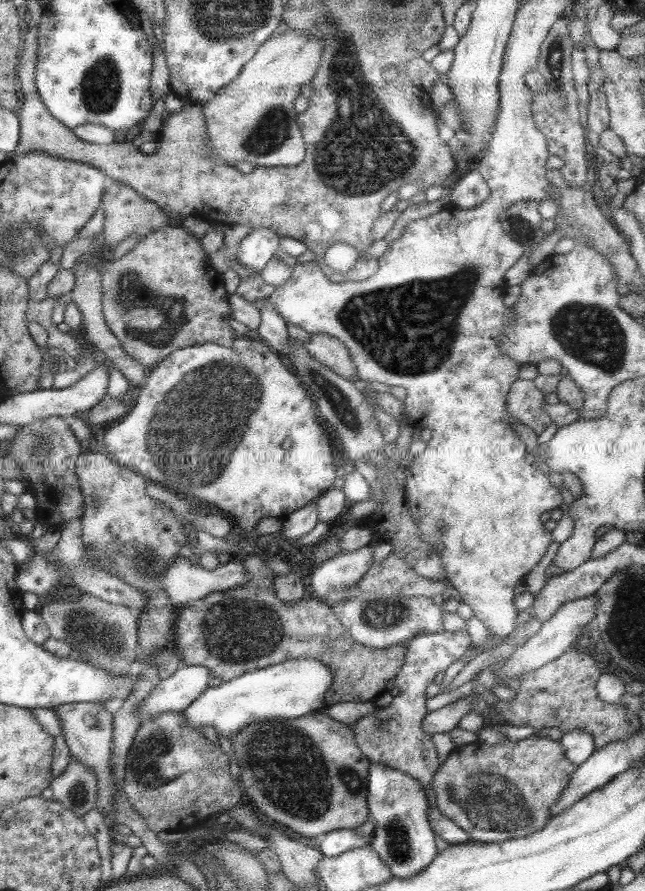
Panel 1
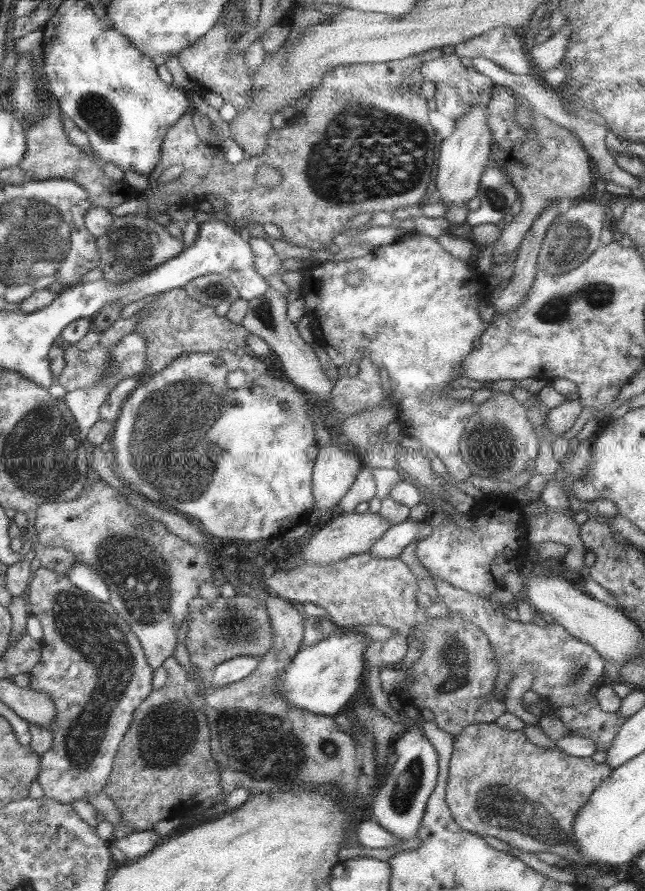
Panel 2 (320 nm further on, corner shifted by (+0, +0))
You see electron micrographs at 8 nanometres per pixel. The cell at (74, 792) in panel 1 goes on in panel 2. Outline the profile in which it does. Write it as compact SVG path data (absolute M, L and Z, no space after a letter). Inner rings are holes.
M40 566L31 572L24 594L28 614L37 618L42 630L39 642L41 653L28 672L27 688L44 692L55 709L48 726L51 744L43 754L38 755L38 773L34 779L45 797L61 804L71 804L102 790L112 767L113 755L128 729L133 711L153 691L153 669L147 664L135 635L111 605L99 602L73 586L65 575Z

